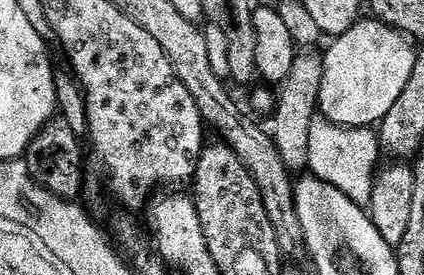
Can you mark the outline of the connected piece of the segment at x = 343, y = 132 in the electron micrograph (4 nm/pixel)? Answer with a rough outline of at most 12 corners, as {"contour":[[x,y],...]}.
{"contour":[[312,121],[309,174],[369,204],[380,139]]}

